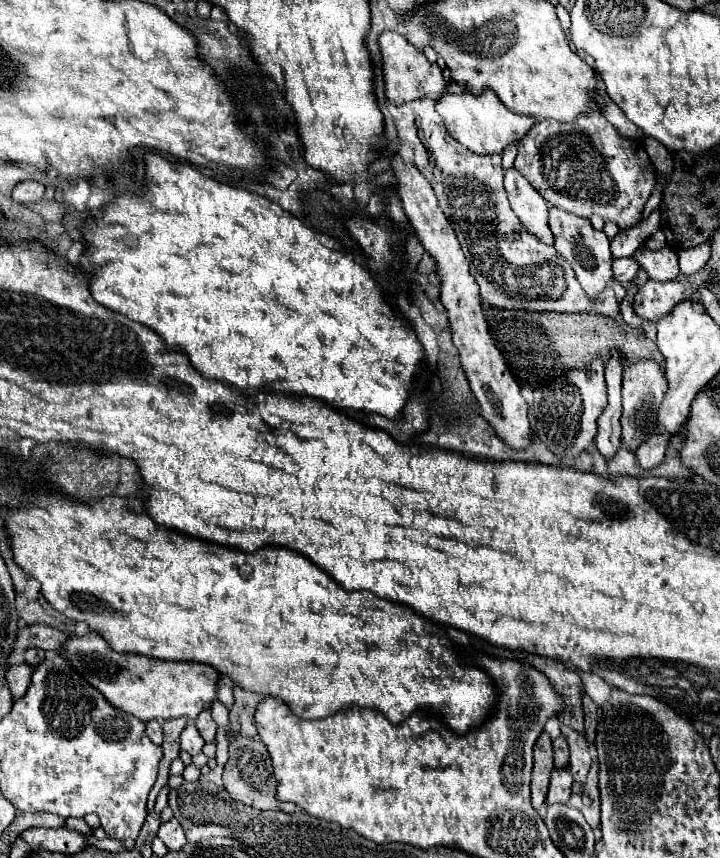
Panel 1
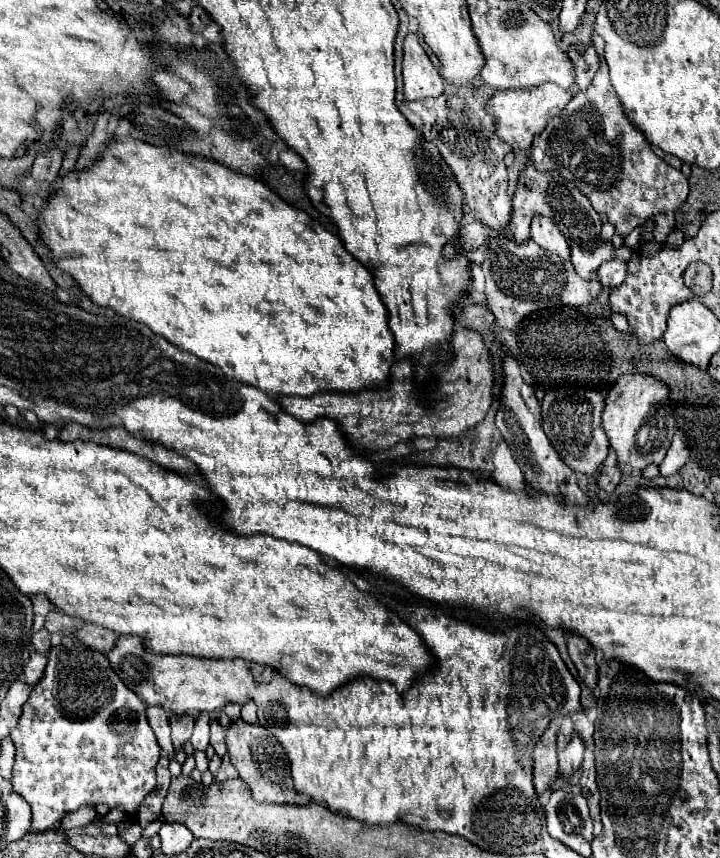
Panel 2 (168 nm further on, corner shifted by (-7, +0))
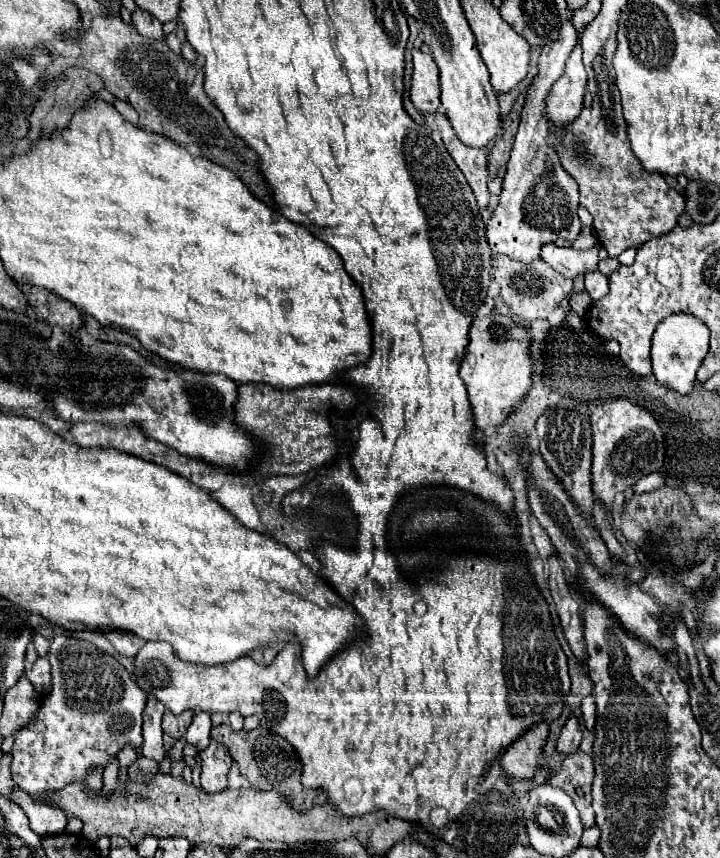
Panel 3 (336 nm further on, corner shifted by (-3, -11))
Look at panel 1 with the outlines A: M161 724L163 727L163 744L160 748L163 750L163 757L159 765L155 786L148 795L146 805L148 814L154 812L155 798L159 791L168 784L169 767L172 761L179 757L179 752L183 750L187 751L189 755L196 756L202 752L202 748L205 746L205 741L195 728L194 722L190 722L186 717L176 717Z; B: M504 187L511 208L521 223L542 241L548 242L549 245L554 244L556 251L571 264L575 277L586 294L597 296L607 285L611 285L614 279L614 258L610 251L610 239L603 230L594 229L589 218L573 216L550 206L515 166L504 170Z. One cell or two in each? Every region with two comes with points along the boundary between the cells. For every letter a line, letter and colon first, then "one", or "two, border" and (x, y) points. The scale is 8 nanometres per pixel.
A: two, border (189, 721), (180, 732), (179, 746), (182, 749)
B: two, border (550, 206), (547, 223), (554, 243)

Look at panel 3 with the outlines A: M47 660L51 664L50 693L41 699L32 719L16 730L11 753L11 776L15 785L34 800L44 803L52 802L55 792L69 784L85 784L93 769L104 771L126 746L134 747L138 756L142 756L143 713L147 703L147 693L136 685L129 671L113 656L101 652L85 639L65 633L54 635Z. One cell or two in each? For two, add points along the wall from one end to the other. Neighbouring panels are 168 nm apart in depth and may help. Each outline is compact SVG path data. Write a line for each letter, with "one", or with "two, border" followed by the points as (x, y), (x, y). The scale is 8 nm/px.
A: one

